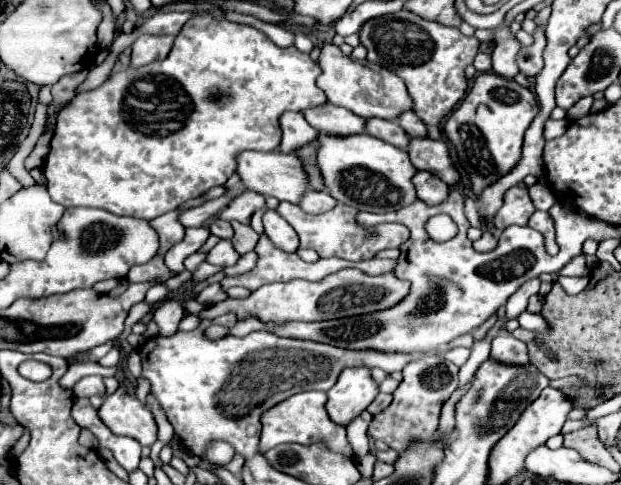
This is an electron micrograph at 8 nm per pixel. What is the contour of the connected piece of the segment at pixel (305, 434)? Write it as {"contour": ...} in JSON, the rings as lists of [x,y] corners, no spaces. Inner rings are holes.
{"contour":[[[304,391],[304,393],[296,393],[292,397],[288,397],[286,401],[280,401],[278,405],[270,407],[266,413],[262,413],[260,421],[262,421],[262,439],[260,439],[260,451],[266,453],[276,445],[282,443],[300,443],[300,445],[310,445],[316,441],[324,441],[332,451],[344,453],[346,457],[352,455],[352,449],[348,449],[348,441],[346,441],[346,429],[332,423],[332,419],[328,417],[326,409],[326,393],[322,391]]]}

